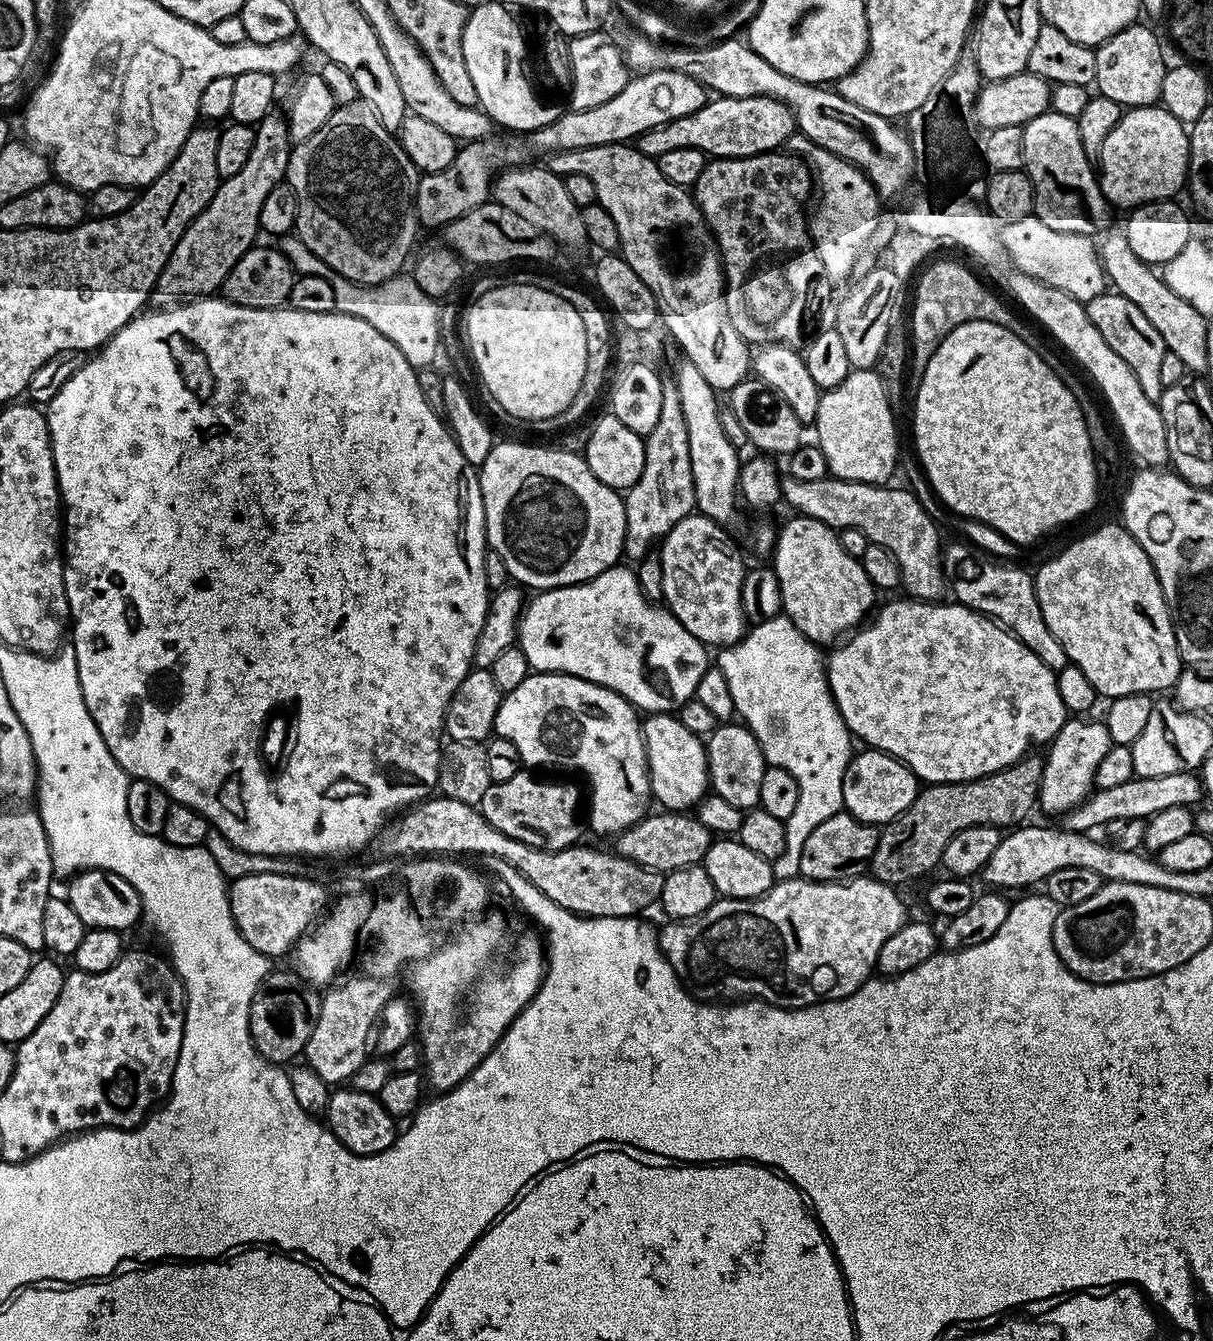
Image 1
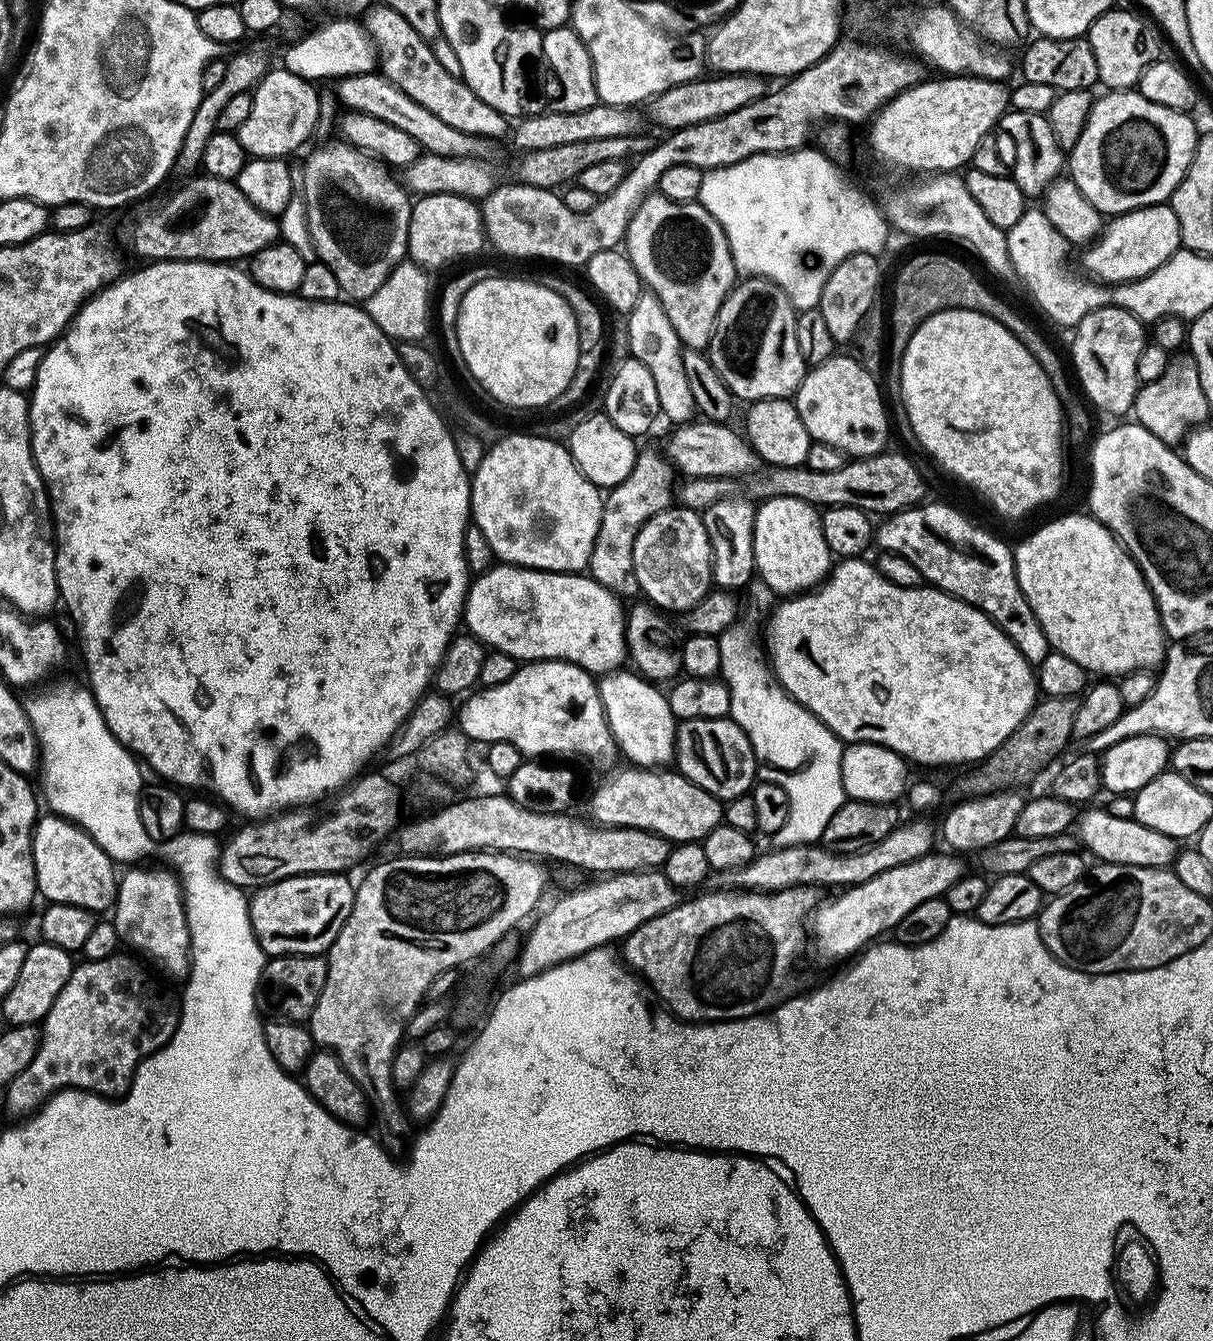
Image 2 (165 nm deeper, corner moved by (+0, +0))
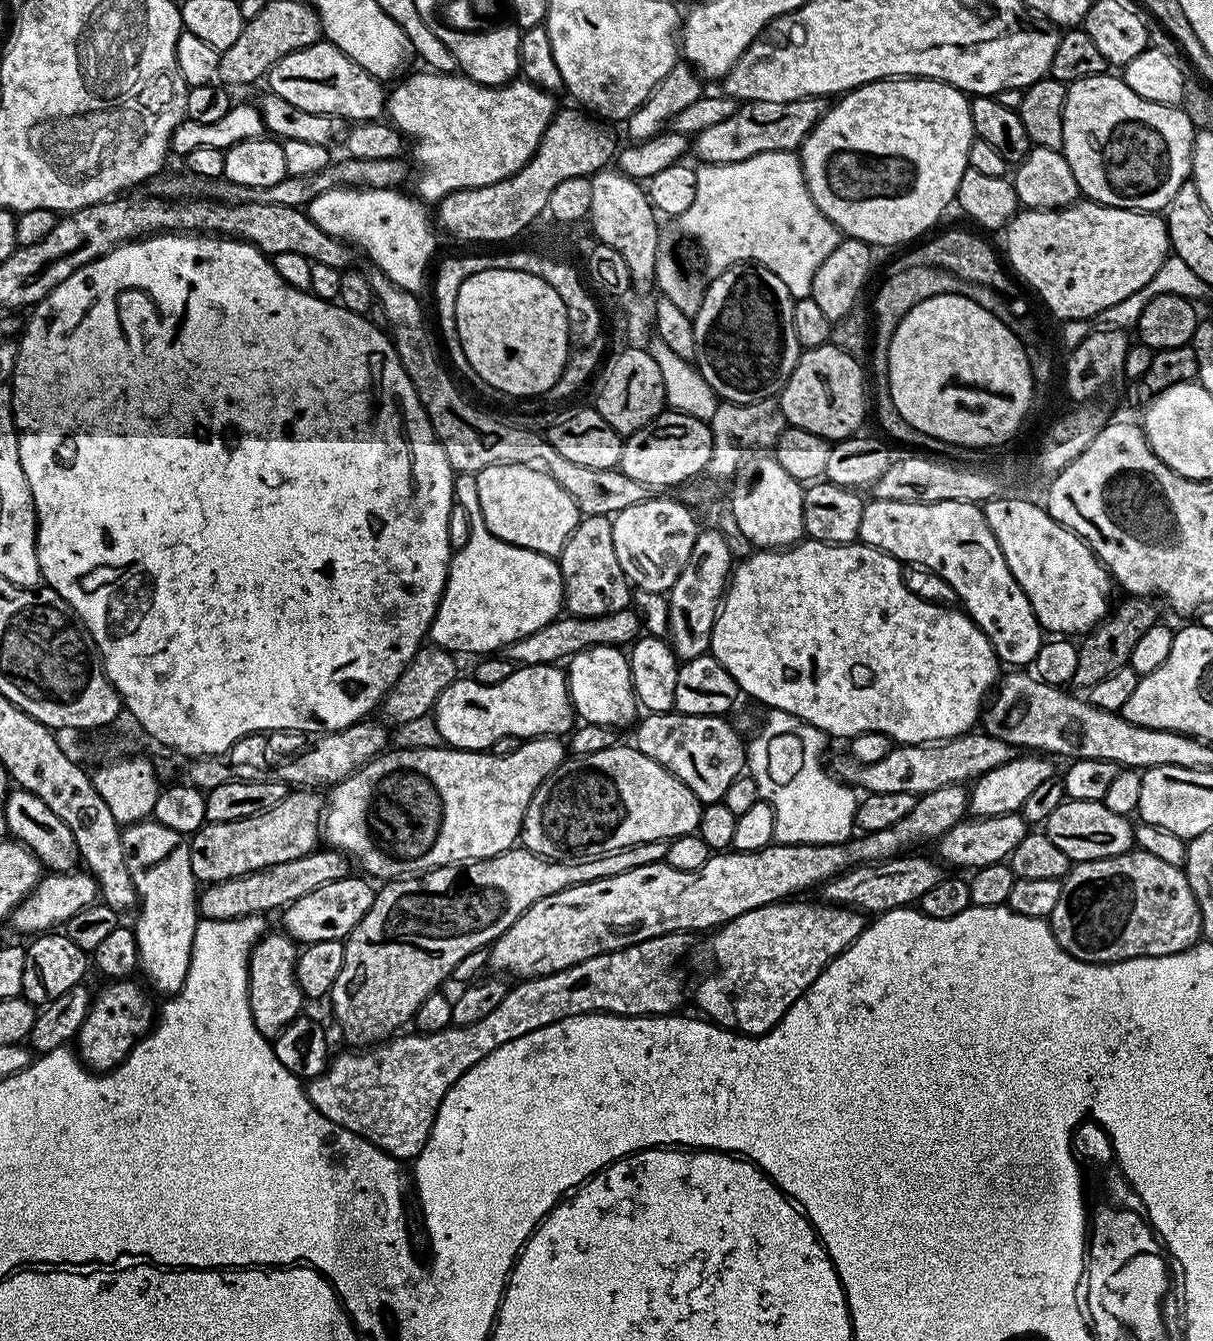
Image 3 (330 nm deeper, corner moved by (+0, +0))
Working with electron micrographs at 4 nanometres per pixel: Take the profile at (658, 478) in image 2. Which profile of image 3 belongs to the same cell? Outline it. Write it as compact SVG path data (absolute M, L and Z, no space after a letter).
M585 516L570 534L566 546L558 557L560 573L564 579L564 608L573 617L596 617L614 614L633 603L633 585L628 583L622 565L618 563L618 553L614 551L614 530L607 516Z

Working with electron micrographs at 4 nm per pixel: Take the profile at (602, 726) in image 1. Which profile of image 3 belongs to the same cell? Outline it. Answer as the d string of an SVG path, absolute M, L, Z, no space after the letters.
M553 664L523 665L506 678L506 682L494 682L494 686L479 684L471 678L457 678L442 694L438 694L434 709L436 725L441 741L450 748L463 748L465 752L491 750L498 738L514 735L521 742L538 736L563 737L574 728L574 709L568 693L568 677L563 667Z

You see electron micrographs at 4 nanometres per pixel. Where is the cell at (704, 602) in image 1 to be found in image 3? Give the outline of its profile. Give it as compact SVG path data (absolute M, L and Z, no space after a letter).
M649 498L634 506L626 506L626 510L611 517L614 551L618 553L618 563L622 565L629 584L663 594L672 589L696 541L698 525L692 512L689 505L681 504L675 498Z

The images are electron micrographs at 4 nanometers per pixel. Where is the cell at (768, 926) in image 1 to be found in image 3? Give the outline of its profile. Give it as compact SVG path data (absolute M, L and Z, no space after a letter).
M671 932L670 934L662 934L650 938L646 942L638 942L626 946L622 950L614 950L606 954L598 954L594 958L586 958L586 962L578 962L574 966L570 966L566 970L558 970L554 974L546 974L545 976L534 976L531 978L521 979L511 989L505 991L502 1002L498 1002L498 1006L494 1006L494 1010L490 1010L490 1014L486 1014L486 1018L481 1018L479 1022L474 1022L470 1026L449 1026L436 1033L419 1033L411 1034L412 1036L404 1036L405 1034L396 1034L391 1038L377 1043L375 1046L365 1047L363 1050L348 1050L352 1052L340 1052L331 1057L328 1067L324 1072L316 1077L309 1079L306 1084L306 1091L310 1102L320 1111L326 1118L330 1118L330 1122L334 1122L337 1128L345 1128L354 1134L358 1134L362 1138L370 1141L374 1147L382 1149L388 1155L396 1157L397 1161L411 1161L419 1156L420 1151L424 1148L424 1143L428 1141L428 1135L432 1132L434 1126L434 1117L438 1106L442 1102L442 1098L446 1098L446 1090L450 1090L450 1086L454 1086L454 1082L458 1082L458 1078L462 1078L462 1074L466 1074L466 1070L470 1070L470 1066L474 1066L478 1062L482 1062L482 1058L486 1058L486 1054L490 1054L498 1046L506 1046L506 1042L514 1042L514 1038L522 1038L526 1034L530 1034L534 1030L542 1030L542 1026L550 1026L554 1022L562 1022L562 1018L570 1018L571 1016L581 1016L587 1012L609 1012L611 1016L666 1016L677 1011L676 1008L684 1000L684 980L680 977L680 959L688 952L689 933Z

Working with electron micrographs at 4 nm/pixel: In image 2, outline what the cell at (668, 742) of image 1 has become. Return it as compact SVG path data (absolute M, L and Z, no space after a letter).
M624 671L603 673L598 680L602 710L616 740L619 755L624 755L629 765L638 768L663 769L674 760L677 718L670 710L667 695L659 692L653 681L644 679L635 671Z

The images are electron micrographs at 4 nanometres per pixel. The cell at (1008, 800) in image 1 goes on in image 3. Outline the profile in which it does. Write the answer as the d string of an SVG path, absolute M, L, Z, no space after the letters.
M1133 595L1124 599L1128 600L1122 601L1117 608L1115 605L1114 611L1079 641L1075 687L1091 690L1098 682L1102 682L1102 678L1110 678L1110 674L1119 668L1129 667L1135 644L1142 639L1142 634L1146 634L1146 630L1150 630L1150 626L1158 623L1156 608L1151 599Z

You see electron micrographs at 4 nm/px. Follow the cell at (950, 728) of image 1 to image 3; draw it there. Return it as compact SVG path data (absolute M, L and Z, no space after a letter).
M805 538L799 544L779 550L753 551L751 556L741 559L735 565L728 591L716 614L710 654L730 674L730 678L736 680L745 697L753 696L754 699L769 704L767 707L777 712L794 714L829 737L851 738L863 732L881 732L897 745L935 744L942 740L953 740L955 736L963 736L965 732L977 727L982 709L990 693L997 687L998 677L1002 672L1002 665L996 659L996 651L990 646L984 631L972 621L967 612L955 612L954 609L952 606L932 604L913 594L904 585L901 561L882 550L859 542L827 544L821 540Z

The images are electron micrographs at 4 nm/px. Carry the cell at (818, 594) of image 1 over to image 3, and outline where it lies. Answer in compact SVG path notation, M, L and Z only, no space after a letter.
M775 455L756 456L744 460L737 469L732 485L732 508L730 515L734 522L738 522L738 530L749 540L752 545L760 550L779 550L794 544L799 544L805 539L804 519L802 518L802 502L804 501L804 488L801 481L790 478L782 466L778 466Z

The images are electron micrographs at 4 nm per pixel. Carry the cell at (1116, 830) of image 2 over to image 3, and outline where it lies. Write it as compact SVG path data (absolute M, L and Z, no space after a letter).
M1065 799L1044 823L1044 831L1073 863L1117 857L1135 847L1135 827L1130 820L1108 810L1103 801Z

